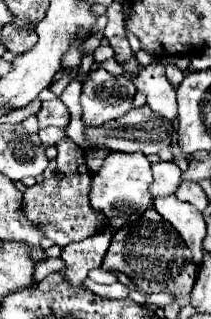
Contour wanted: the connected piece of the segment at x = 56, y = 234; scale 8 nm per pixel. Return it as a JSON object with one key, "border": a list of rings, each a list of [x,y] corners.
{"border":[[[57,143],[57,169],[49,179],[35,183],[23,193],[21,213],[55,245],[65,247],[69,243],[83,241],[101,231],[111,231],[109,219],[87,203],[87,179],[91,171],[85,163],[85,153],[75,143]]]}

